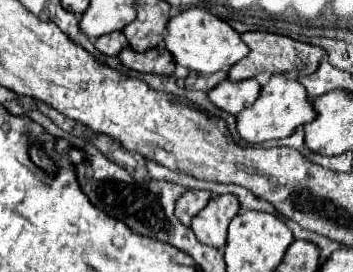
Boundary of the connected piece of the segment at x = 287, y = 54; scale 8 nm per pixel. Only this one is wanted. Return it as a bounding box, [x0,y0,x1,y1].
[227,32,325,82]

